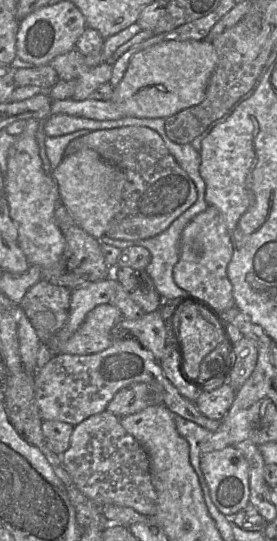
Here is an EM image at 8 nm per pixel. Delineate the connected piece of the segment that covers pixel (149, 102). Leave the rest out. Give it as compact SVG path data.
M207 40L165 41L134 54L110 101L124 117L164 118L199 104L218 56Z

